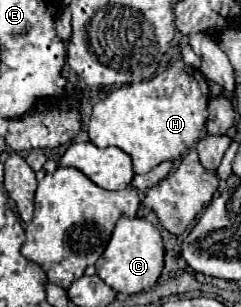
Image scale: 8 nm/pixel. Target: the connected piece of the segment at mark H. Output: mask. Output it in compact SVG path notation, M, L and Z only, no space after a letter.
M177 61L167 71L155 75L153 79L119 87L113 93L109 93L103 101L99 101L91 113L89 141L97 147L113 145L123 149L133 161L133 173L145 175L163 161L177 161L203 137L203 127L207 121L207 101L207 79L203 79L199 69L187 67L183 61Z

